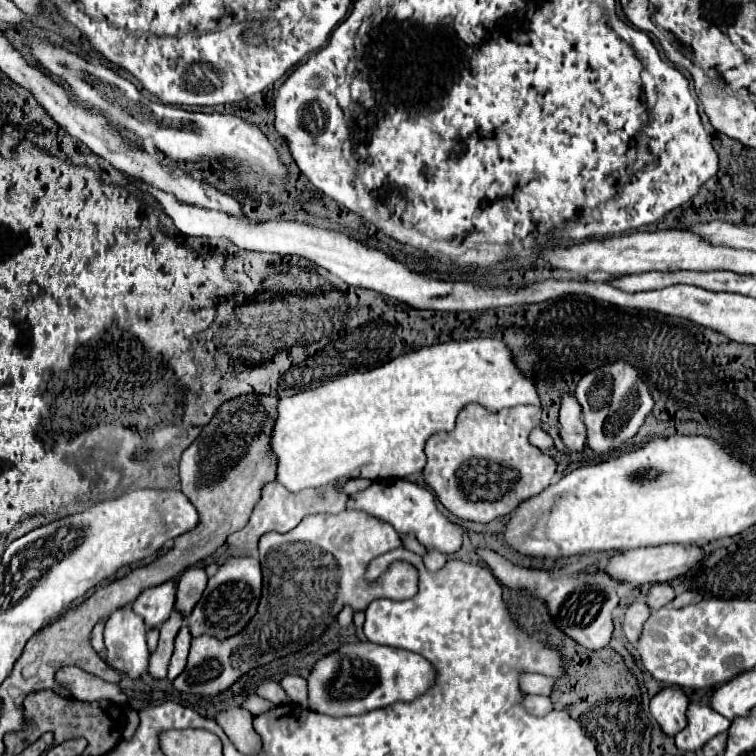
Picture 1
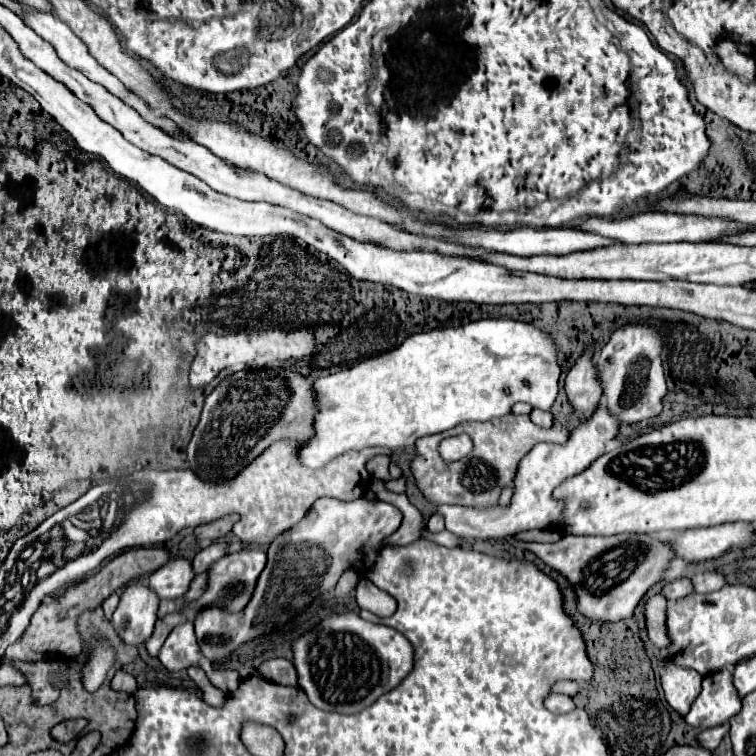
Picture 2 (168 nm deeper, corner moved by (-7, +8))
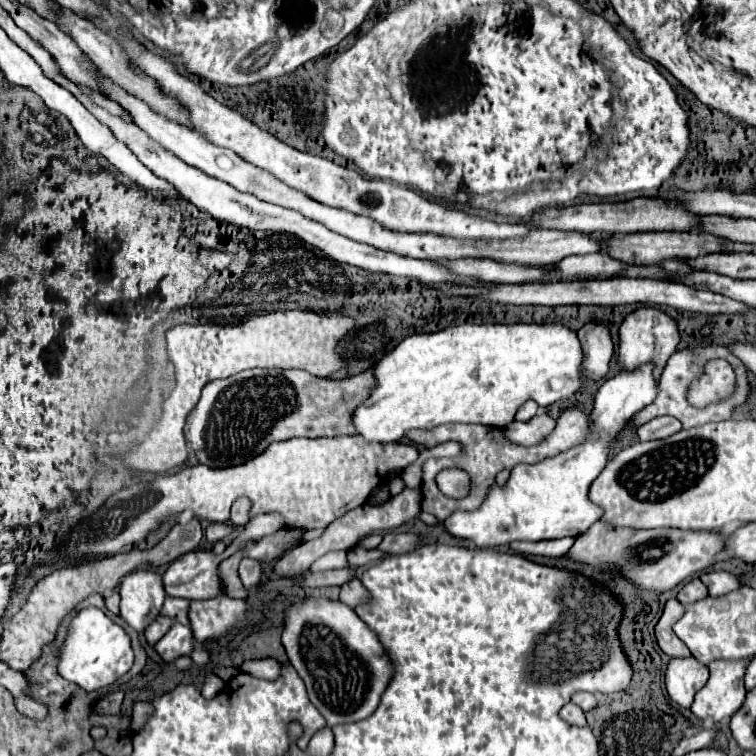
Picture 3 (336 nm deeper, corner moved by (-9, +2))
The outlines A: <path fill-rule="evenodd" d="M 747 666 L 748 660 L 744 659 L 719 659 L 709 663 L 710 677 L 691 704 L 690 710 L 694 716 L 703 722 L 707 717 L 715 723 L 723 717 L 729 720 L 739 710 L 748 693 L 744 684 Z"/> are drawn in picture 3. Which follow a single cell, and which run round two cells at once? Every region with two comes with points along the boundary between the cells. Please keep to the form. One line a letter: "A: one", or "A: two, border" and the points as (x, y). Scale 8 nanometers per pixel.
A: one

